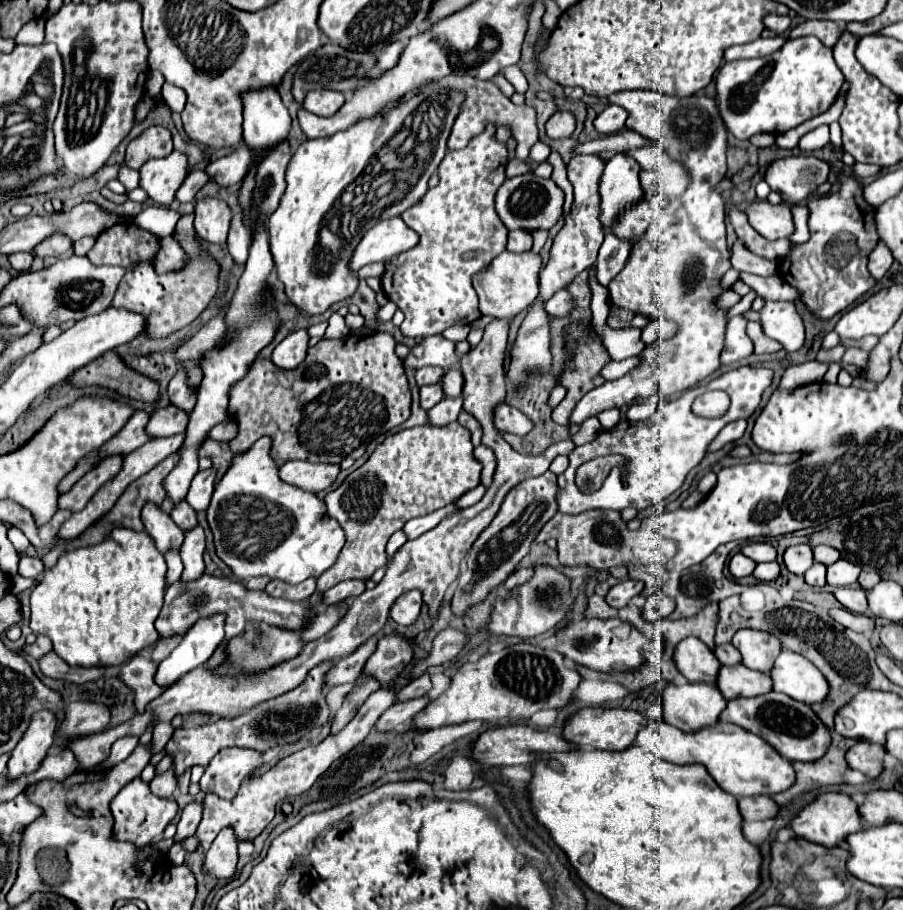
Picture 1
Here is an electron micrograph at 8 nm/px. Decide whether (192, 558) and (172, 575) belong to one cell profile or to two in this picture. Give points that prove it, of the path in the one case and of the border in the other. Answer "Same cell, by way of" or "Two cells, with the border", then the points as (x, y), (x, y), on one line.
Two cells, with the border (179, 551), (184, 566), (184, 570), (180, 581)

